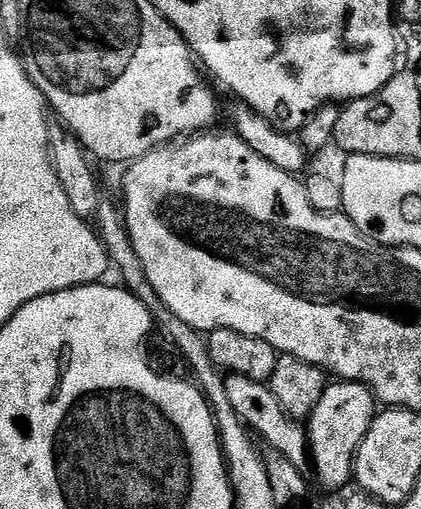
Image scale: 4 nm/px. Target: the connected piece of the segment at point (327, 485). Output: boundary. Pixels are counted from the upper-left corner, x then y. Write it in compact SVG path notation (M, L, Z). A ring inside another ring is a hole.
M335 380L328 385L317 408L306 423L309 454L319 482L327 490L339 490L352 481L355 457L377 413L375 393L360 382ZM376 406L376 407L375 407Z

